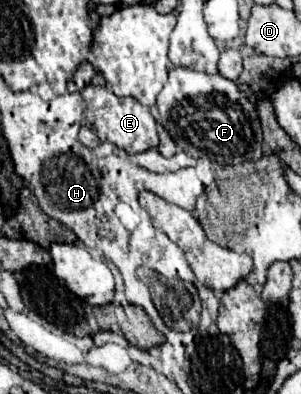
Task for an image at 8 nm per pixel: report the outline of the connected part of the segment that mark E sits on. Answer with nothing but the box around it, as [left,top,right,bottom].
[82,84,158,154]

